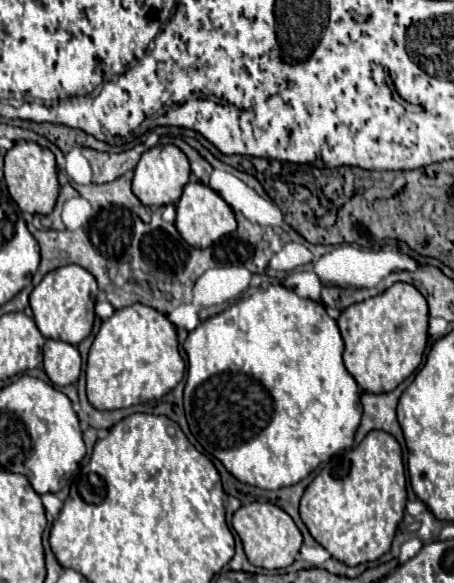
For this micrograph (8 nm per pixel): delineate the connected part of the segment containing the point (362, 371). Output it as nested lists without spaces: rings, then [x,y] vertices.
[[[394,283],[384,293],[344,309],[338,327],[346,343],[346,369],[360,389],[368,393],[388,393],[422,363],[428,341],[428,305],[414,285]]]

